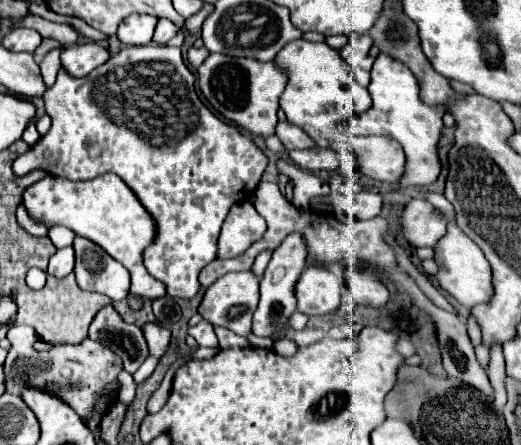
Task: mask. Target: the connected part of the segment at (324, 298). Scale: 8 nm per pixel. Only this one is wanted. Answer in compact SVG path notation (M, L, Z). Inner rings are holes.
M310 264L296 282L298 310L306 316L334 312L340 306L340 282L320 264Z

